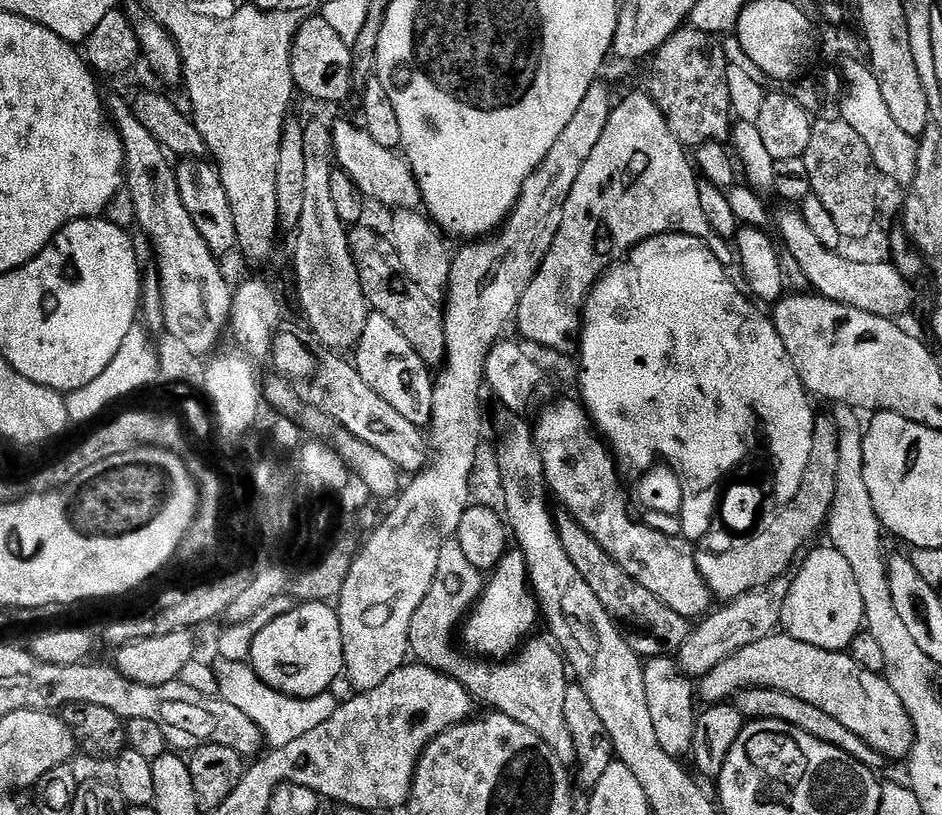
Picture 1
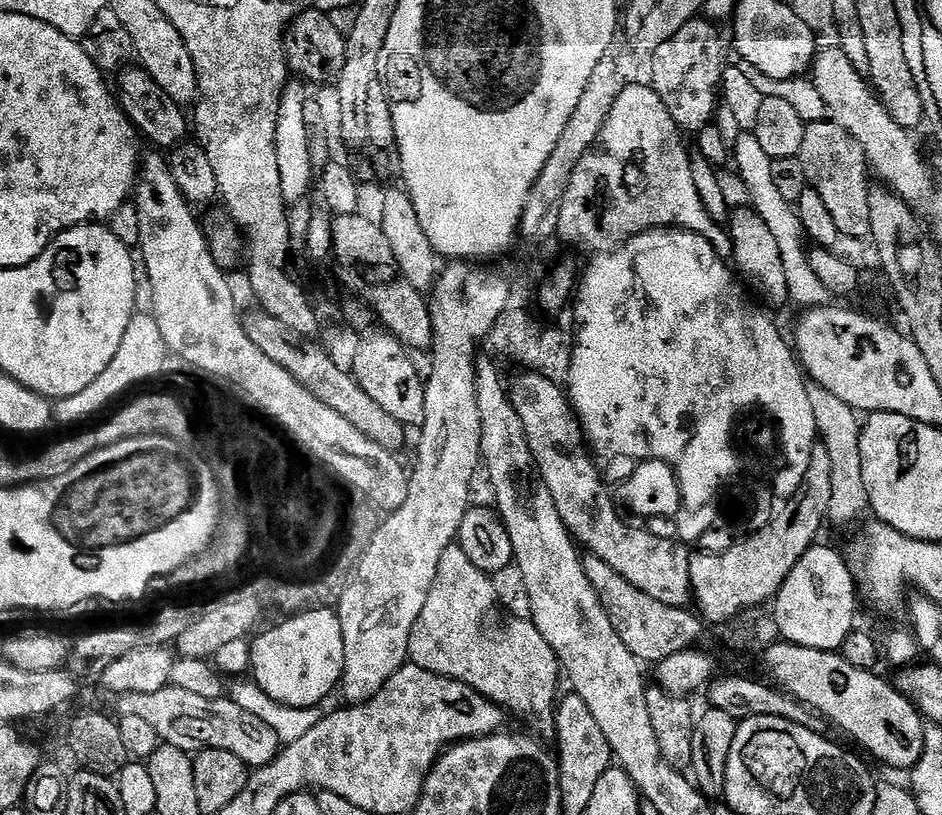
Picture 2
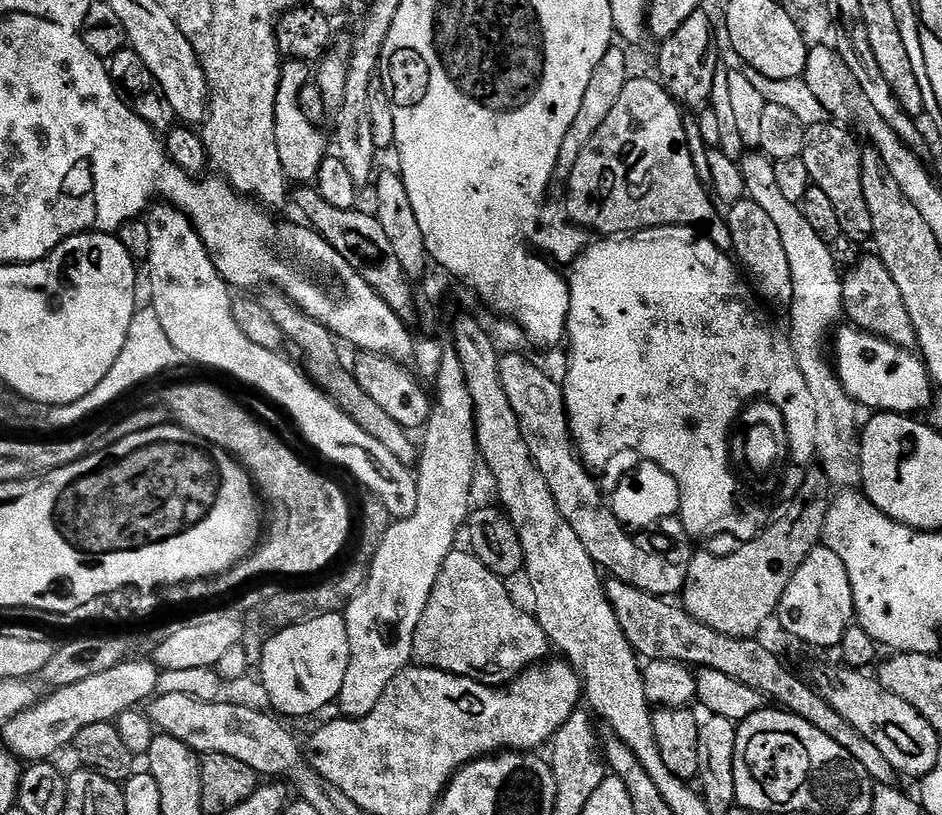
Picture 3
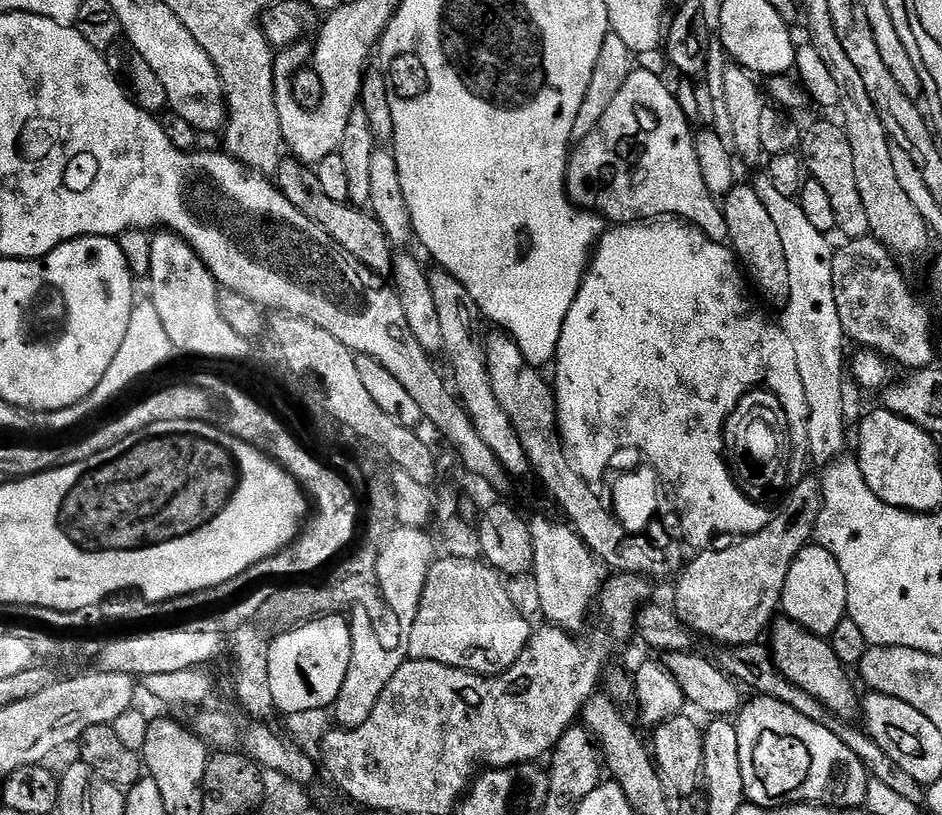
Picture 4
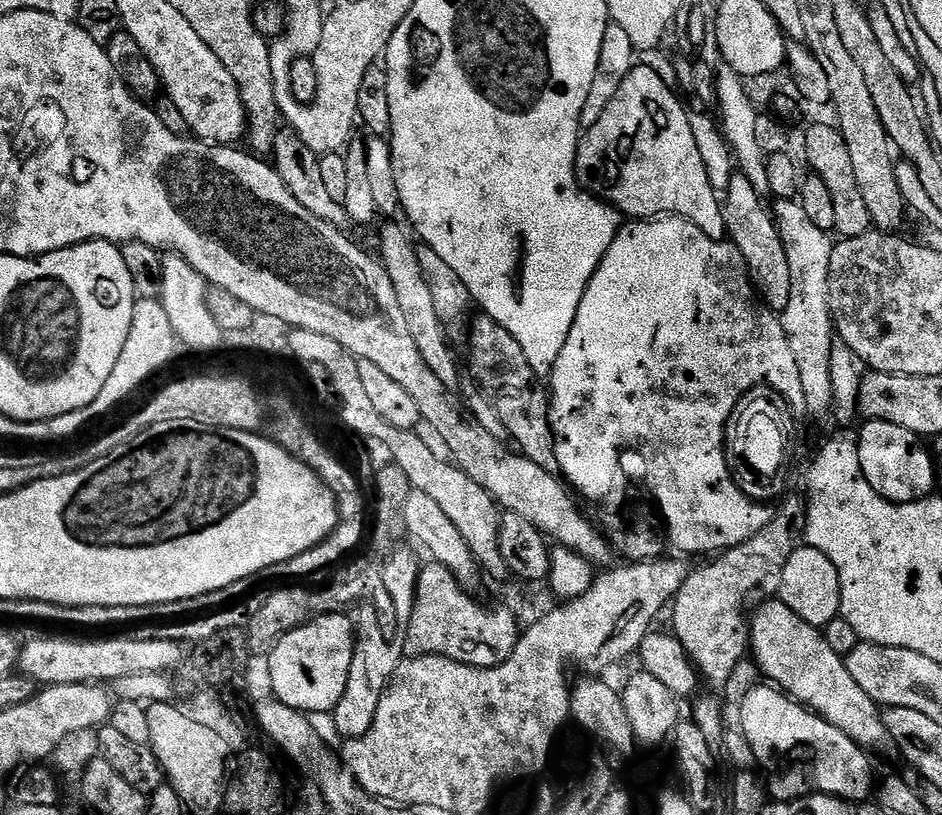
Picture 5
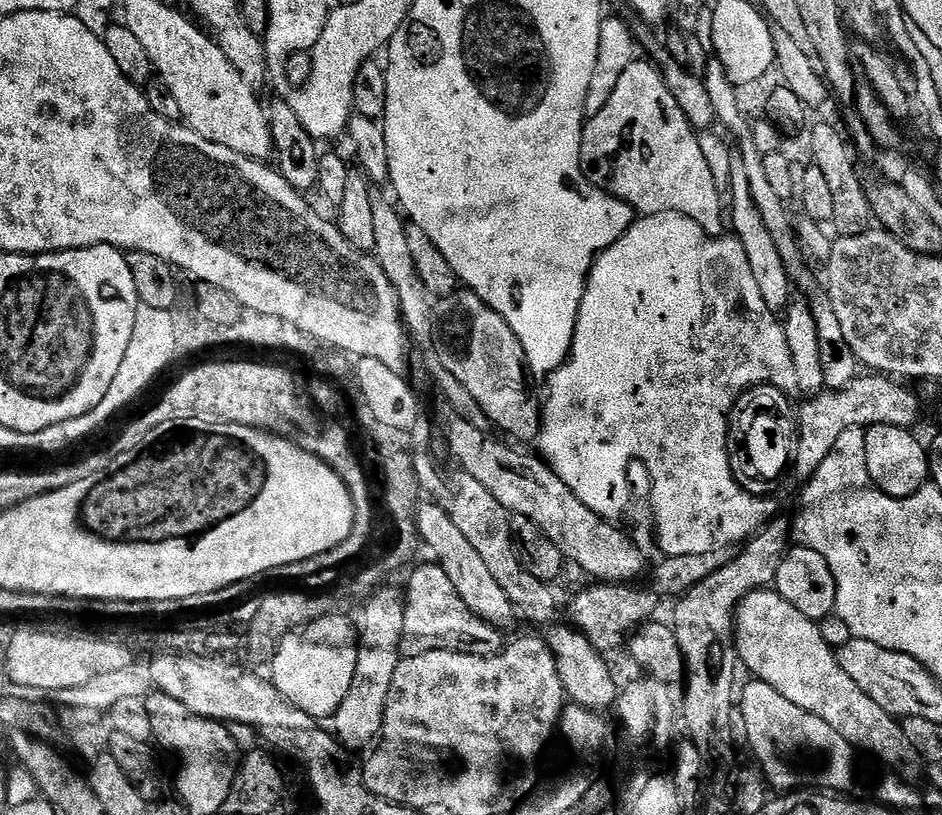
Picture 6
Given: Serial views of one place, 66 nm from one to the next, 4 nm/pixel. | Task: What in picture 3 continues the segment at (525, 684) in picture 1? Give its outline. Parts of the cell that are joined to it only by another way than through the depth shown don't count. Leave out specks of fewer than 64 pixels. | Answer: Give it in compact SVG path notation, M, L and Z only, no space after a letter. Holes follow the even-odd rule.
M453 550L442 562L442 570L438 570L438 582L434 582L426 610L422 610L422 618L418 618L418 626L414 630L412 659L422 668L437 668L455 676L476 680L479 684L507 686L524 669L541 663L549 655L548 636L531 611L523 612L512 601L504 585L507 583L501 577L482 566L480 559L473 556L471 551L460 551Z

